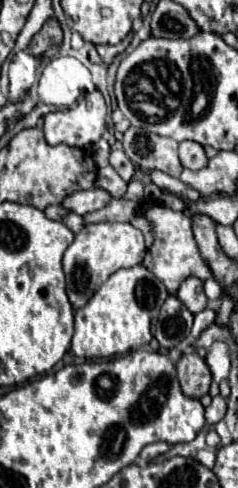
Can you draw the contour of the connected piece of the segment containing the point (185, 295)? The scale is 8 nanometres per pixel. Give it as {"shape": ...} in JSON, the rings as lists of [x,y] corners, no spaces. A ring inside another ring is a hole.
{"shape":[[[188,277],[188,279],[180,285],[176,297],[178,297],[192,313],[204,311],[206,303],[208,303],[208,297],[206,297],[206,293],[204,293],[202,281],[200,281],[198,277]]]}

